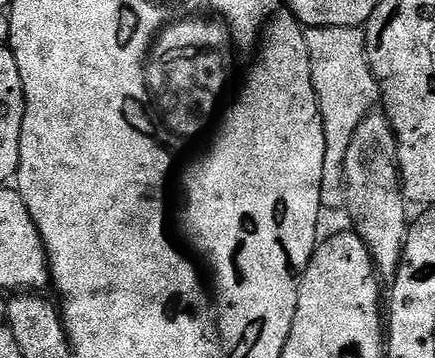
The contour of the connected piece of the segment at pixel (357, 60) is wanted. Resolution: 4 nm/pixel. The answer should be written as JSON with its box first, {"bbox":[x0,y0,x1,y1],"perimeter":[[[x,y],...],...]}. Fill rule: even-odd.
{"bbox":[305,28,379,210],"perimeter":[[[308,28],[305,36],[311,56],[311,82],[325,133],[325,171],[321,175],[321,199],[324,210],[342,210],[345,205],[345,155],[349,152],[353,131],[357,131],[368,113],[372,112],[371,100],[379,97],[379,84],[369,67],[367,39],[362,28]]]}

